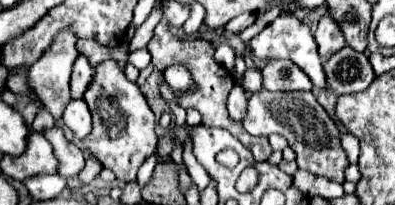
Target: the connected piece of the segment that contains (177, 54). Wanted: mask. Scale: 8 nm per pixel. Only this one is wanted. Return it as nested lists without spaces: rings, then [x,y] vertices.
[[[162,19],[158,23],[158,27],[154,29],[154,37],[152,41],[148,43],[148,51],[152,55],[152,65],[158,69],[158,71],[164,71],[168,69],[170,65],[184,65],[194,81],[198,83],[198,91],[196,93],[176,93],[178,95],[178,103],[182,103],[186,109],[192,107],[192,109],[198,109],[202,113],[202,123],[204,125],[210,125],[210,127],[222,127],[226,131],[230,131],[236,139],[240,139],[252,153],[254,153],[254,159],[256,162],[267,161],[272,149],[270,149],[270,143],[266,137],[252,137],[248,135],[242,125],[238,121],[232,121],[228,117],[228,111],[226,111],[226,99],[228,99],[228,93],[230,89],[234,87],[234,79],[230,79],[230,73],[214,61],[214,45],[210,41],[204,41],[204,39],[178,39],[170,33],[168,25],[166,25],[166,19]]]

